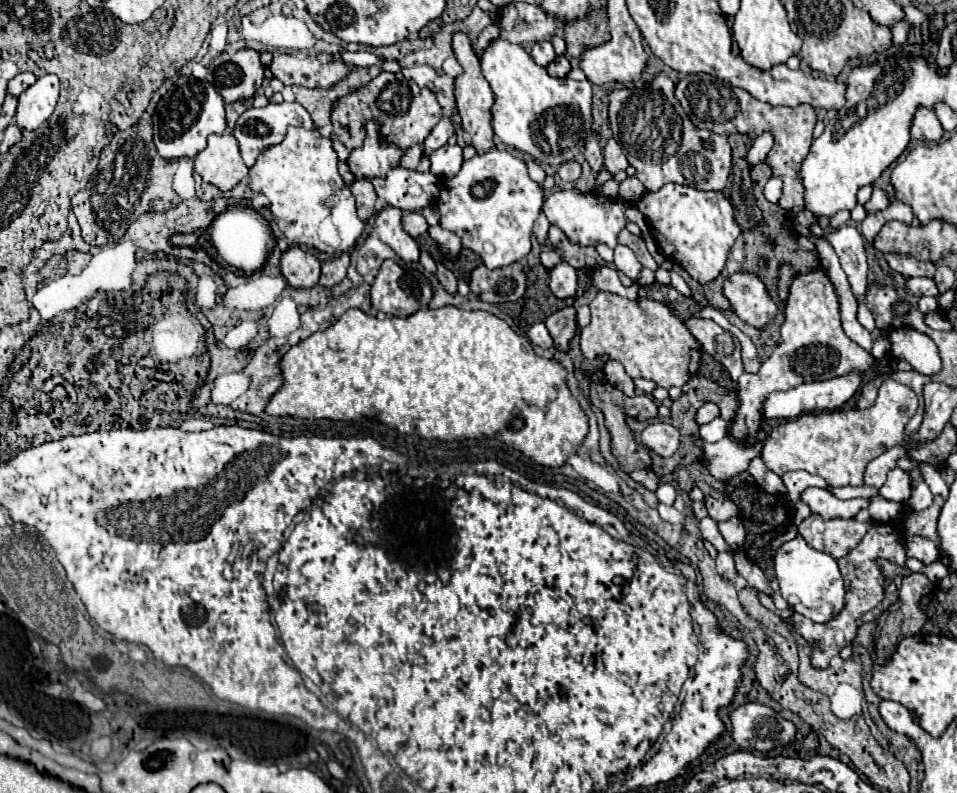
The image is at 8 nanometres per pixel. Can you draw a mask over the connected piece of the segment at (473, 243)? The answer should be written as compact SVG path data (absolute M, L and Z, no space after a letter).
M490 149L462 163L456 177L440 189L440 227L454 231L466 249L478 253L488 269L506 267L530 253L532 225L544 205L542 185L530 179L526 163L508 151Z

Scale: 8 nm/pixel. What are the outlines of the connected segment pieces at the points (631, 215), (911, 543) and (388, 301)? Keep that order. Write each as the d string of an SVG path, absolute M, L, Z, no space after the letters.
M630 203L626 205L626 217L628 217L630 221L634 221L642 231L648 229L648 225L646 225L646 217L640 213L640 209L638 209L636 205L630 205Z
M910 537L906 539L906 555L908 557L914 557L922 563L932 563L932 561L938 561L938 545L928 539L928 537Z
M384 261L380 267L380 273L376 275L372 289L370 289L370 299L372 299L372 307L376 311L394 315L394 317L410 317L420 309L426 309L426 305L432 301L434 297L434 287L430 283L430 279L420 271L420 265L410 265L410 267L402 267L394 261Z

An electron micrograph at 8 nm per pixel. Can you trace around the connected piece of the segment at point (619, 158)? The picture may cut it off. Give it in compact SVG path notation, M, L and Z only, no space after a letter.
M608 139L606 147L604 147L604 167L606 171L610 171L612 175L618 173L620 169L628 167L628 161L620 149L620 145L614 139Z

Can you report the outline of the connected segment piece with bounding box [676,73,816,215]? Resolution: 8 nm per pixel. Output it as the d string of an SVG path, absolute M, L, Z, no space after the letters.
M704 73L686 75L684 79L680 79L676 85L676 99L684 105L688 117L698 129L710 129L720 135L746 133L750 137L758 137L760 133L770 131L774 135L774 147L768 153L768 165L772 167L772 173L784 181L784 195L780 197L778 205L792 215L804 209L804 185L800 177L800 165L812 145L812 131L816 125L816 113L812 105L774 107L758 101L740 87L732 87Z

